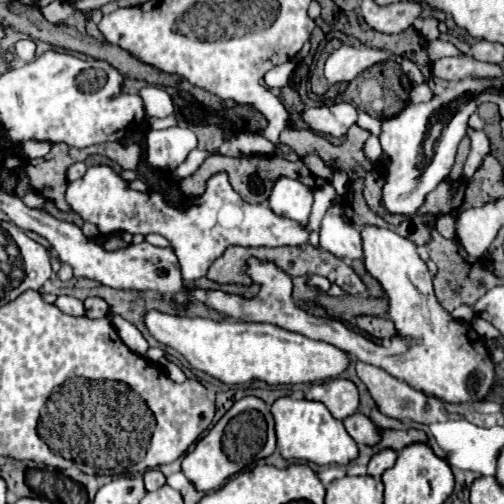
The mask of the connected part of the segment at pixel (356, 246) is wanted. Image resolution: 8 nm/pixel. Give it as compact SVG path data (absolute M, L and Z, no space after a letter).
M340 206L330 208L320 222L320 248L336 258L360 260L360 232L348 222Z

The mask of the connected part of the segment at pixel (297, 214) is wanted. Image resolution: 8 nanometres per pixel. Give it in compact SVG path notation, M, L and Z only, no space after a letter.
M280 178L274 184L274 190L268 202L278 216L290 218L302 226L308 224L308 216L312 210L312 190L304 186L300 180Z

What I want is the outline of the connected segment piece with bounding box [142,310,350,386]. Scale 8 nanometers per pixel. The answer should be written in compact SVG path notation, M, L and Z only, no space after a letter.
M148 310L144 324L150 336L180 352L194 370L202 370L224 384L244 384L250 380L262 380L270 386L280 384L304 384L336 378L346 370L350 358L346 352L332 348L320 340L310 340L296 332L288 332L274 324L254 322L232 322L232 320L210 320L176 316L160 310Z

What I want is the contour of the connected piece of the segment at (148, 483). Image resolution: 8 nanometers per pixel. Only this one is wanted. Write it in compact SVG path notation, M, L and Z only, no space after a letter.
M146 470L144 472L144 486L146 486L148 492L154 492L164 484L166 484L166 478L164 478L164 474L160 470Z

